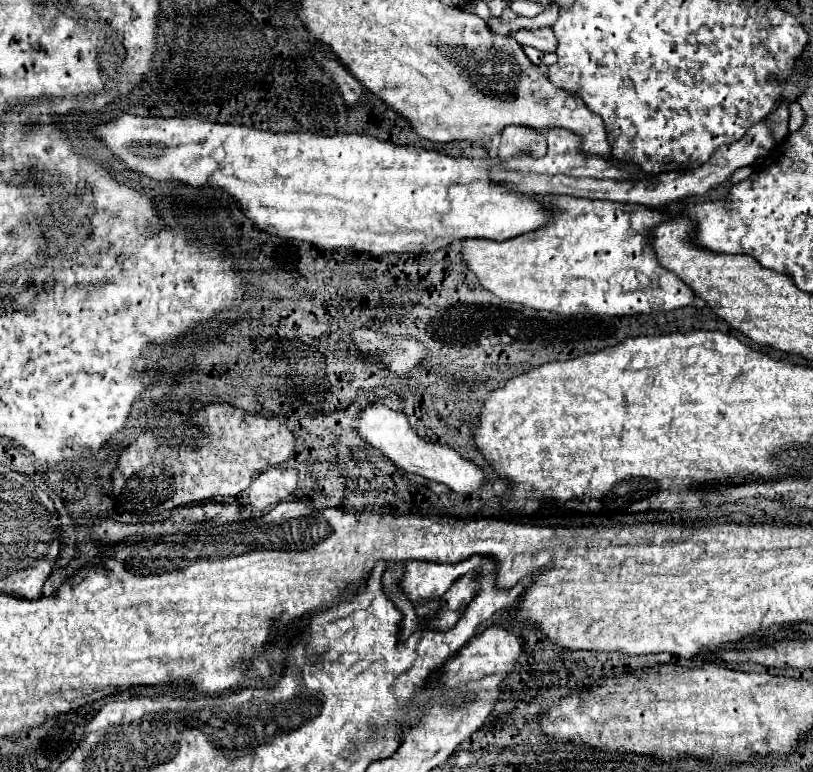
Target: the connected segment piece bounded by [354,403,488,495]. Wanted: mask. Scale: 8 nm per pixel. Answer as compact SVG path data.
M372 403L364 409L360 409L358 417L356 417L356 425L354 431L372 447L378 449L384 457L388 457L390 461L394 461L398 467L422 475L426 479L438 481L448 485L452 491L460 493L460 495L472 495L474 491L486 487L488 479L482 471L482 467L478 467L474 461L464 459L456 449L452 449L450 445L438 445L438 443L428 443L422 437L418 437L414 433L414 429L408 423L408 417L404 413L392 411L382 403Z

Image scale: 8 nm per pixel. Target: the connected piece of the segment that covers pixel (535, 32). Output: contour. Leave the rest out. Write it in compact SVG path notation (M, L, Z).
M542 27L542 29L520 29L514 31L512 37L520 43L520 45L532 45L540 51L554 51L558 41L556 35L550 27Z

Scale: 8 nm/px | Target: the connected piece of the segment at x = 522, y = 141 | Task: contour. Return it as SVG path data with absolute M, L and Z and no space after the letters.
M510 125L502 131L502 141L498 147L498 159L512 159L512 157L520 157L520 153L528 153L532 157L542 157L546 153L546 135L544 133L536 133L534 129L524 129L520 125Z

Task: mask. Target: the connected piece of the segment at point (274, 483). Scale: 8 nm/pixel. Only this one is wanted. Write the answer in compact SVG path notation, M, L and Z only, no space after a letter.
M272 467L254 477L248 489L250 505L254 509L266 509L278 501L292 497L296 487L298 487L298 475L294 469Z

